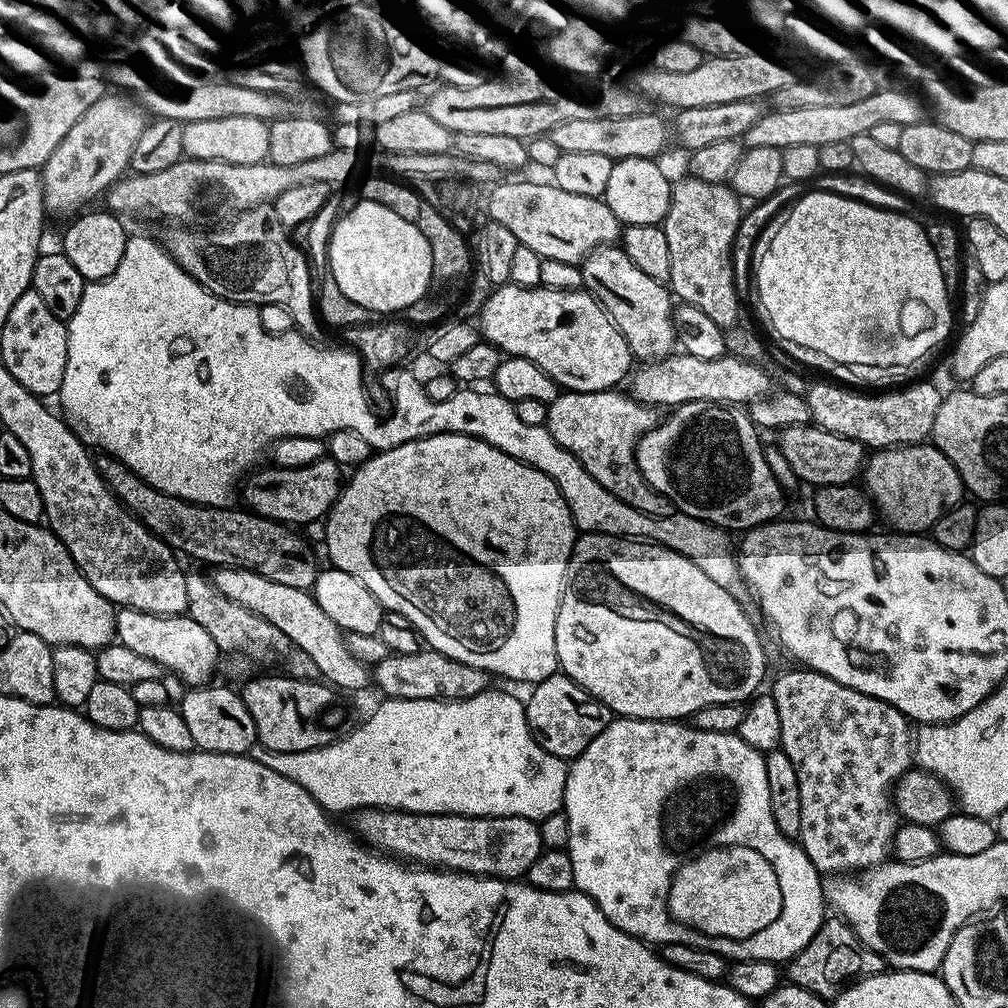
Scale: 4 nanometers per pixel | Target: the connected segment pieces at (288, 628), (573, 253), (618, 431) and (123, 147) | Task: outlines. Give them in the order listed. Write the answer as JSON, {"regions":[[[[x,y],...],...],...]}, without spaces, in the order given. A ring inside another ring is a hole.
{"regions":[[[[239,566],[213,567],[210,579],[212,585],[222,594],[238,602],[240,606],[246,606],[246,610],[254,610],[254,614],[266,618],[266,622],[274,622],[274,626],[278,626],[278,630],[282,630],[286,638],[290,638],[293,644],[297,644],[314,661],[320,676],[331,687],[356,692],[370,684],[369,665],[363,664],[354,654],[350,654],[345,633],[325,614],[322,606],[318,606],[311,591],[282,586],[282,582],[274,582],[262,574],[251,572],[249,568]]],[[[512,180],[509,184],[497,183],[492,193],[486,196],[486,212],[495,223],[506,226],[510,234],[522,246],[534,250],[541,260],[553,260],[554,262],[570,262],[580,264],[595,248],[612,246],[621,239],[622,225],[614,210],[605,204],[603,199],[595,196],[583,196],[582,194],[570,194],[562,190],[555,182],[548,184],[535,184],[532,180]]],[[[609,390],[607,392],[561,391],[560,397],[553,404],[548,405],[546,427],[550,430],[550,434],[554,434],[554,442],[558,442],[558,446],[570,450],[570,454],[574,454],[574,458],[578,458],[578,462],[582,462],[586,474],[590,474],[590,478],[594,478],[594,482],[598,482],[598,486],[610,490],[610,494],[614,494],[614,498],[626,502],[626,506],[634,506],[634,510],[638,510],[642,514],[658,517],[671,516],[674,512],[672,503],[661,492],[649,486],[642,470],[638,470],[638,462],[636,461],[636,443],[651,425],[657,423],[657,409],[651,404],[644,404],[641,400],[637,400],[627,391],[624,391],[625,393],[620,391],[624,390]]],[[[106,94],[94,102],[94,106],[74,122],[74,126],[70,126],[66,138],[58,142],[58,150],[50,154],[40,172],[45,213],[75,217],[91,205],[88,203],[95,196],[103,197],[129,171],[134,142],[138,142],[142,130],[150,123],[149,113],[135,99],[132,100]]]]}

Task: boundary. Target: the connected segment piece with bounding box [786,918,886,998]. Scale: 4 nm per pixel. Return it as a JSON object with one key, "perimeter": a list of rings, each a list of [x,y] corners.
{"perimeter":[[[828,918],[818,934],[814,934],[814,938],[806,942],[802,951],[794,959],[787,961],[786,980],[789,984],[797,984],[819,996],[834,998],[844,991],[849,982],[876,976],[885,971],[885,968],[882,957],[866,947],[848,923],[839,918]]]}

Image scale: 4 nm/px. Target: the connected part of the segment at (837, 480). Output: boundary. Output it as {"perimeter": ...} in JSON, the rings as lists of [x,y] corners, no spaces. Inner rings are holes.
{"perimeter":[[[811,423],[790,425],[779,433],[778,445],[783,457],[790,462],[790,467],[800,482],[819,486],[825,484],[849,484],[861,475],[866,463],[866,449],[863,444],[838,434],[830,434],[824,428]]]}

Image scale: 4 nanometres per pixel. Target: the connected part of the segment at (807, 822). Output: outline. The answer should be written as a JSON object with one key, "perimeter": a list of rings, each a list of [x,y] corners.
{"perimeter":[[[792,666],[789,672],[778,673],[776,681],[770,688],[770,694],[774,698],[774,702],[778,702],[778,714],[782,717],[780,748],[786,754],[786,758],[790,758],[790,762],[794,762],[794,770],[798,770],[798,794],[802,794],[802,826],[798,843],[810,858],[810,862],[816,867],[816,871],[821,874],[856,874],[861,870],[885,863],[886,857],[892,850],[892,839],[896,836],[896,829],[902,823],[894,803],[896,781],[914,764],[914,728],[908,717],[903,716],[894,706],[890,706],[870,694],[862,694],[850,686],[842,686],[838,682],[834,682],[834,678],[826,678],[826,674],[813,672],[812,669],[803,666]]]}

